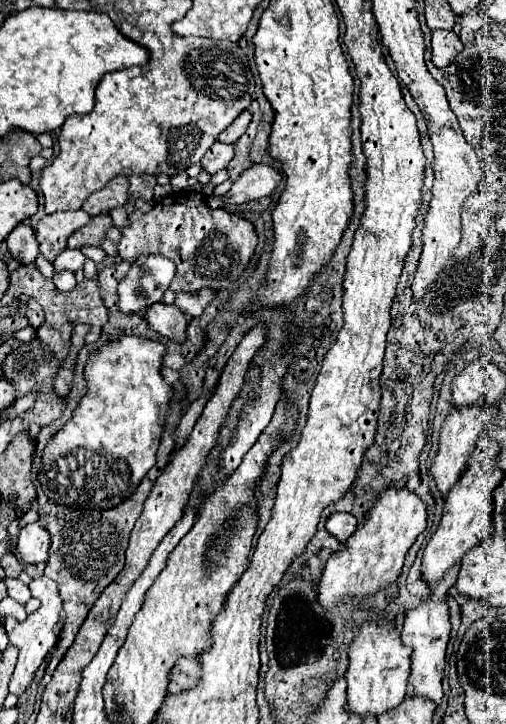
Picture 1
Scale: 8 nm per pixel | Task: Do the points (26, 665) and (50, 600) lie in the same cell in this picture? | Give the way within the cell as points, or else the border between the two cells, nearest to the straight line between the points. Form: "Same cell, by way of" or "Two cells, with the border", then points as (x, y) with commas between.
Same cell, by way of (31, 632)

